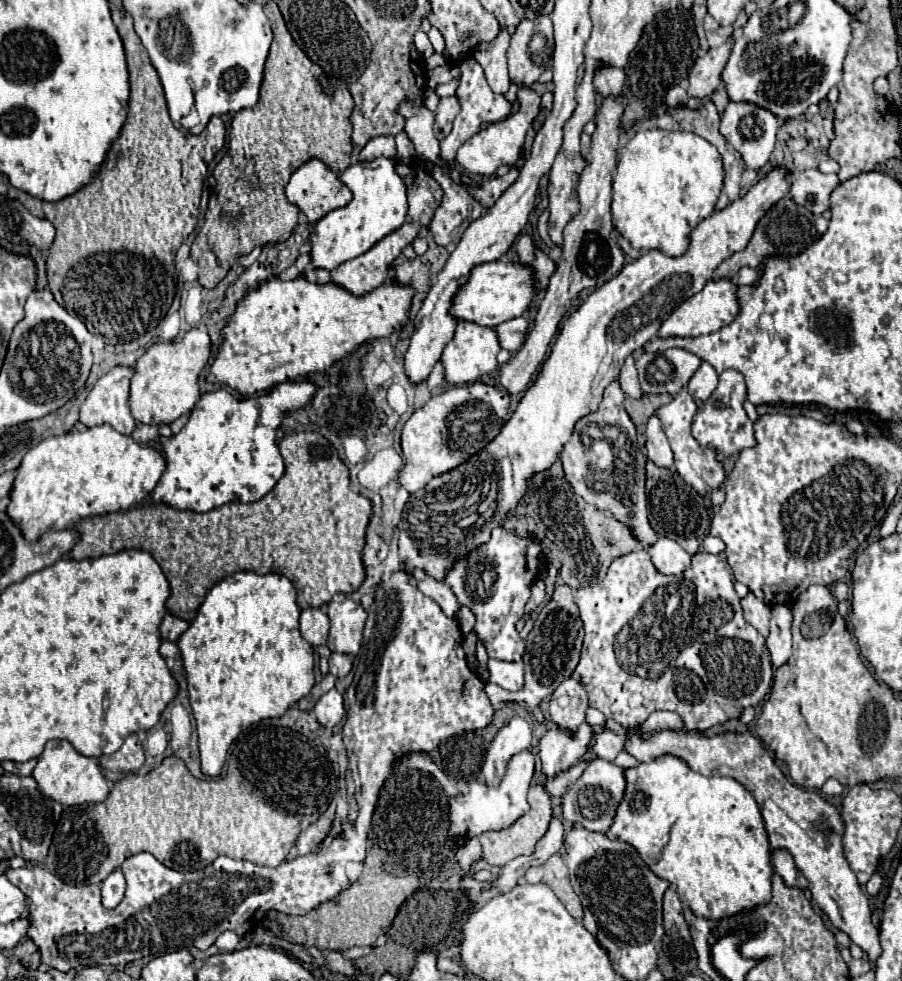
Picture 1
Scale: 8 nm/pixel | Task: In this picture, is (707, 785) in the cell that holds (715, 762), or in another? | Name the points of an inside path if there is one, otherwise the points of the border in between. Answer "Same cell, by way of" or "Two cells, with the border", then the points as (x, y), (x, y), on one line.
Two cells, with the border (676, 756), (684, 760), (694, 772), (699, 772), (704, 776), (727, 776), (734, 778), (736, 782), (739, 782), (748, 790)

